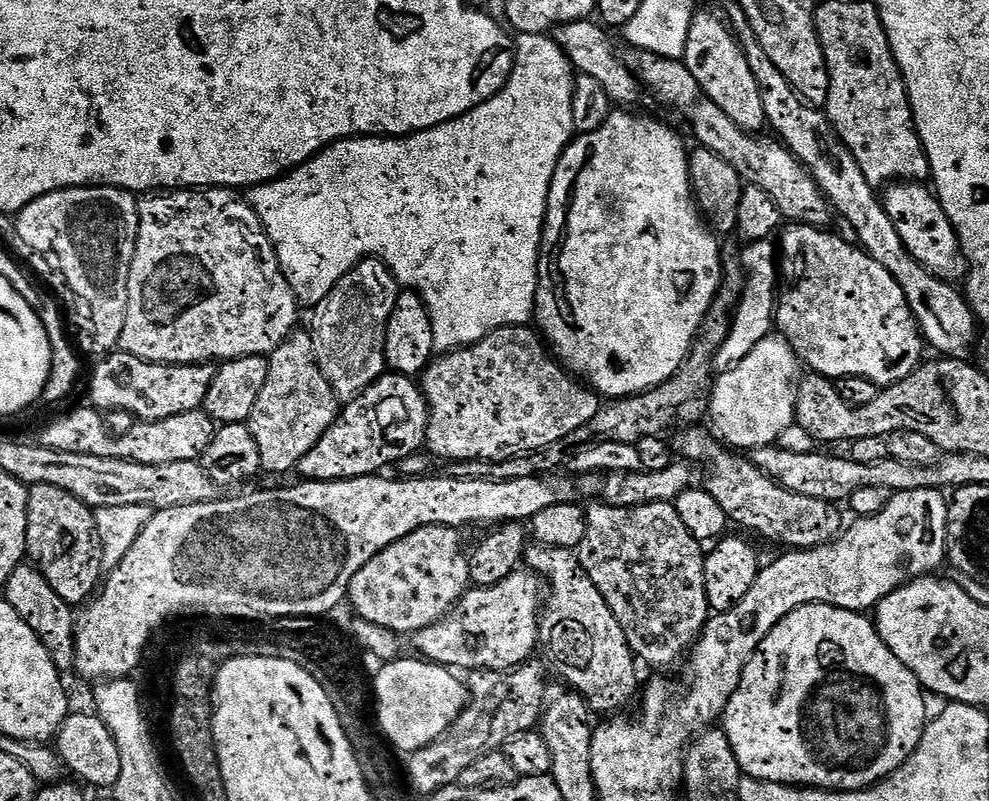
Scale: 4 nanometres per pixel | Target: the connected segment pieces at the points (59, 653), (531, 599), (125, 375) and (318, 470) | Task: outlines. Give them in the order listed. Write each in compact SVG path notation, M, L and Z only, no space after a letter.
M28 562L19 564L14 574L10 574L10 578L2 585L2 594L8 599L10 606L14 606L22 622L26 622L26 626L30 626L34 634L38 634L42 646L46 646L58 671L62 674L68 674L68 671L71 673L76 666L76 629L78 627L77 613L76 616L72 613L73 605L58 598L54 586L46 582L39 568Z
M517 570L502 582L489 588L469 587L456 607L436 624L411 633L410 644L417 648L423 659L440 664L444 668L461 670L487 670L489 672L507 672L527 664L533 659L532 651L541 643L540 622L542 619L542 581L531 570Z
M119 350L97 360L100 361L92 372L92 385L88 388L92 395L91 407L105 414L126 410L126 414L134 414L140 422L201 411L210 384L216 377L216 368L212 364L150 364L134 354Z
M385 374L341 407L339 416L330 426L330 430L326 430L318 446L314 446L314 450L310 450L306 458L302 458L298 472L299 475L304 475L301 477L305 481L353 480L363 476L374 476L388 470L384 468L390 467L391 464L392 467L399 465L407 456L417 455L425 447L427 439L428 399L424 396L421 385L410 376Z

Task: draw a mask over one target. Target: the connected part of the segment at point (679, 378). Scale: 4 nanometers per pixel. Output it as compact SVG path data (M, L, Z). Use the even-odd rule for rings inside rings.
M725 243L723 245L720 289L716 292L715 298L712 299L712 305L707 316L704 317L704 323L700 325L700 330L696 333L696 340L692 343L692 351L688 353L688 359L685 360L684 365L671 378L666 382L662 382L656 388L651 388L648 392L638 393L637 396L622 396L601 403L598 414L594 414L594 418L590 418L590 422L586 426L578 426L578 430L574 430L574 434L566 434L566 438L562 438L550 446L542 446L542 450L526 452L523 456L511 456L509 460L466 460L456 462L451 465L451 475L456 476L459 480L517 480L518 478L530 478L531 476L547 477L549 474L559 473L556 471L563 464L565 467L575 453L586 450L591 444L626 442L627 444L636 445L642 438L664 436L673 430L679 429L681 426L699 425L703 421L700 419L703 416L705 419L710 412L712 386L714 383L715 354L718 350L722 350L722 346L728 337L728 332L732 329L732 320L736 316L736 308L740 305L742 285L744 283L744 264L740 261L741 245L739 243L736 244Z

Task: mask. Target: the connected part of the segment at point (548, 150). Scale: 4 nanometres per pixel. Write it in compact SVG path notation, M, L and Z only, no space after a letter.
M519 34L514 40L516 63L506 81L504 89L482 102L474 110L462 114L449 124L439 124L425 132L416 132L412 136L353 136L351 140L338 140L328 148L323 148L314 158L286 176L271 180L269 184L257 184L247 193L246 199L258 214L274 250L284 275L288 277L297 301L308 308L315 309L334 290L334 286L362 260L375 258L382 261L392 272L401 289L416 292L424 300L430 314L434 330L436 352L443 354L455 352L458 348L469 348L486 338L499 328L524 326L533 319L536 311L536 289L538 287L538 269L540 267L540 242L544 238L544 216L548 213L548 195L558 166L560 156L574 139L574 86L577 73L574 71L567 54L556 45L555 39L548 34Z

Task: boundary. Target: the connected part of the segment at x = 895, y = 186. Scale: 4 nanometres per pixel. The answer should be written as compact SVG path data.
M920 182L893 183L883 193L882 203L908 253L939 280L952 282L957 279L955 276L959 274L960 268L962 272L960 239L956 236L950 218L946 218L946 210L942 210L940 199L934 195L931 187L924 187L928 186Z

